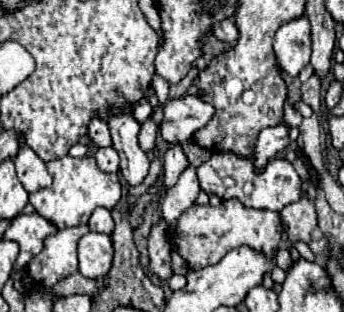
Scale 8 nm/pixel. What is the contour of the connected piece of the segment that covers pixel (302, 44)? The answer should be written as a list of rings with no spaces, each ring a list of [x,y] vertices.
[[[299,17],[283,25],[275,35],[273,47],[281,69],[291,77],[297,77],[311,59],[311,25],[307,17]]]

